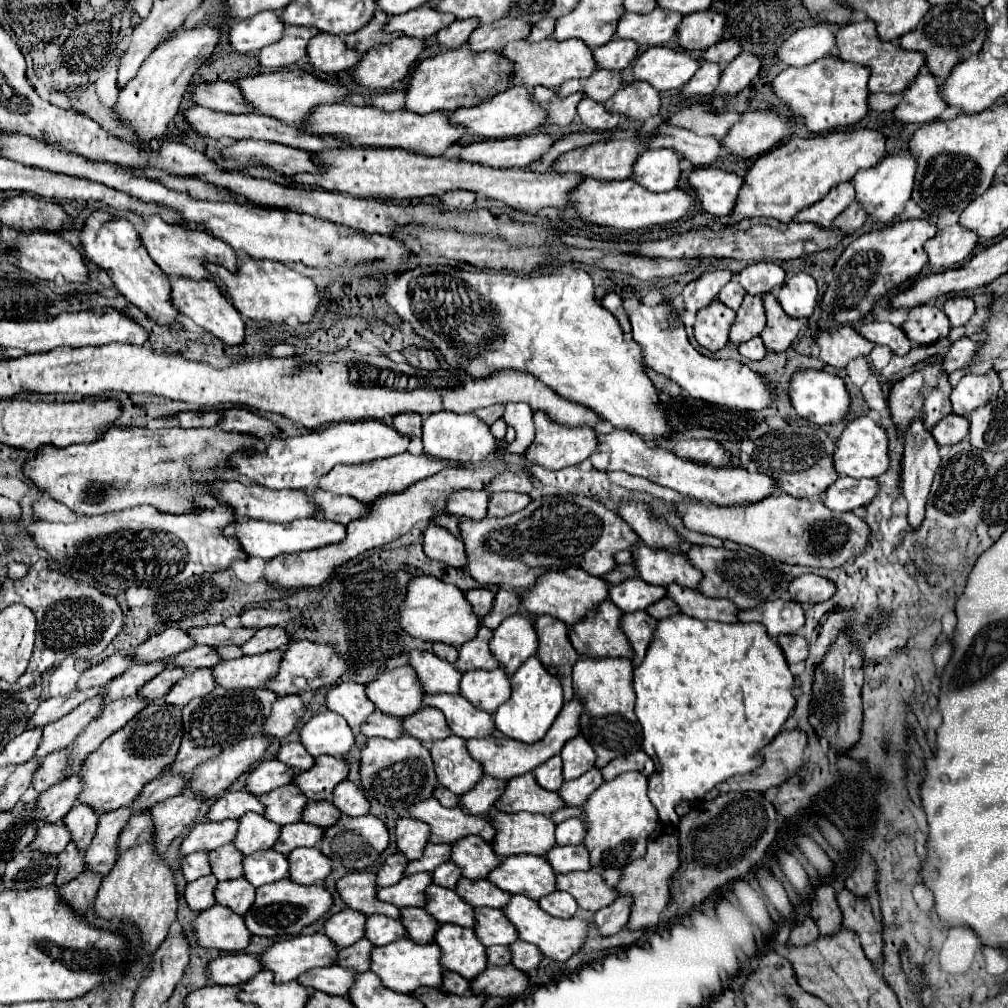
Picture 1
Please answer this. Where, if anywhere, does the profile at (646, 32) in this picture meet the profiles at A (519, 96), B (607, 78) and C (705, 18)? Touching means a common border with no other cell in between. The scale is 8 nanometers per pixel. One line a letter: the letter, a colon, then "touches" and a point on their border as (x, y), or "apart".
A: apart
B: apart
C: touches (677, 27)

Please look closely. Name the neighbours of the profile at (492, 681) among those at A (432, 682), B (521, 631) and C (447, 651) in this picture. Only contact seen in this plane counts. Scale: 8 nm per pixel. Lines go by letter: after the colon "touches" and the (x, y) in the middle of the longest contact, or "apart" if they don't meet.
A: touches (459, 684)
B: touches (505, 670)
C: apart

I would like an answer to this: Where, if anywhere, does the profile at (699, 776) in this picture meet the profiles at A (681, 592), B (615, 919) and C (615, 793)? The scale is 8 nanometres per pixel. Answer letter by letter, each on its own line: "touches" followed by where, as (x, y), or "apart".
A: touches (707, 619)
B: apart
C: touches (651, 801)

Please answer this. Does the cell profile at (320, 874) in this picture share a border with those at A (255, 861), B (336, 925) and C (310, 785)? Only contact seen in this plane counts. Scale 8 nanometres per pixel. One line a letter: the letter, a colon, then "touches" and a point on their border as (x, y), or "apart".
A: touches (289, 866)
B: apart
C: apart

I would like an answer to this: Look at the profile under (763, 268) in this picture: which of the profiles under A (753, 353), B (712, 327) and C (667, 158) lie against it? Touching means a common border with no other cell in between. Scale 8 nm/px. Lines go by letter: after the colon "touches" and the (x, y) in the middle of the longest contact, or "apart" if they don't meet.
A: apart
B: apart
C: apart

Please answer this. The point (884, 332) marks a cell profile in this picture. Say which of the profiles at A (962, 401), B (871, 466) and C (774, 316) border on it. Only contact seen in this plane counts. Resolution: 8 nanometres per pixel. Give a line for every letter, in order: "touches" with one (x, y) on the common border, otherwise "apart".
A: apart
B: apart
C: apart

